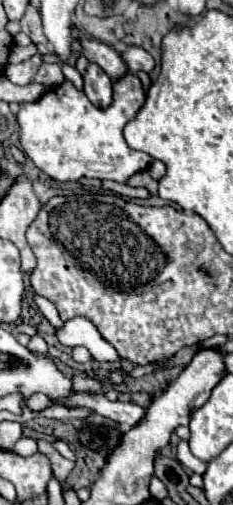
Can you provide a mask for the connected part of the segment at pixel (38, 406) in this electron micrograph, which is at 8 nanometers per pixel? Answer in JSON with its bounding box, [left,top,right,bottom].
[24,395,56,411]

